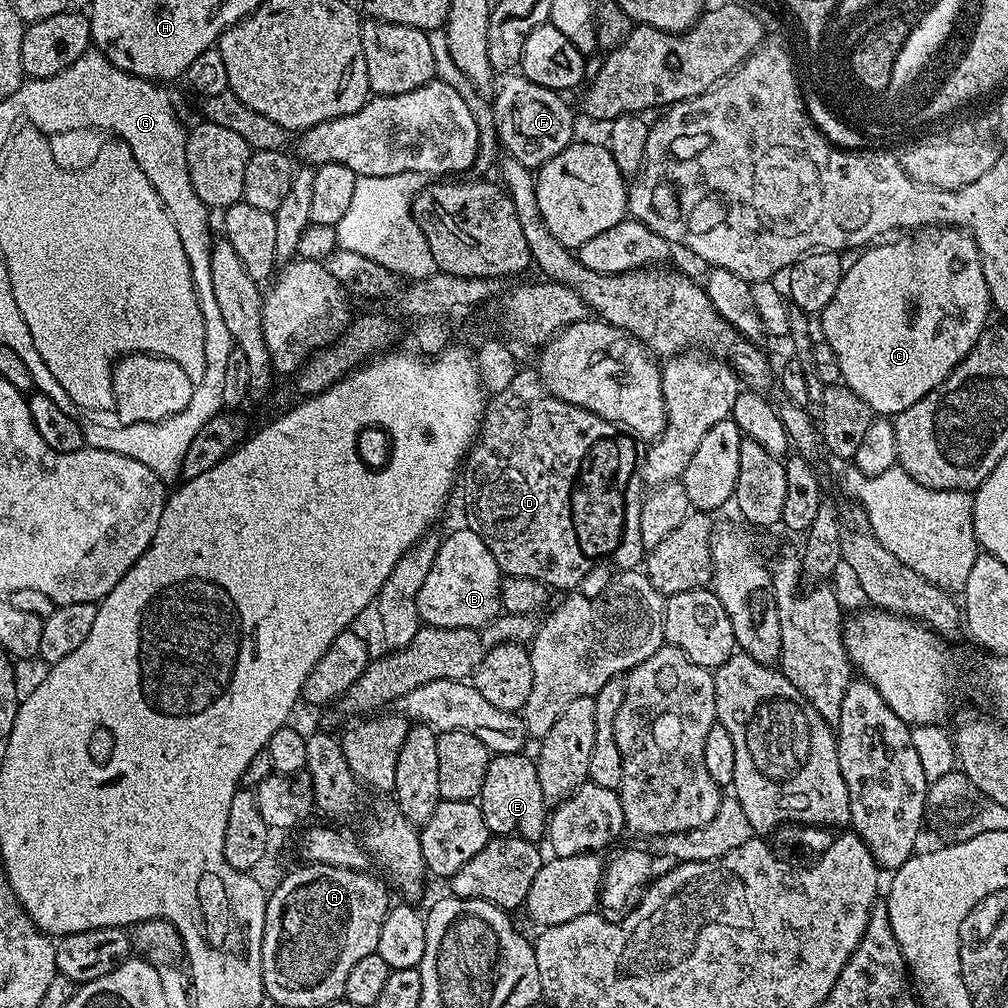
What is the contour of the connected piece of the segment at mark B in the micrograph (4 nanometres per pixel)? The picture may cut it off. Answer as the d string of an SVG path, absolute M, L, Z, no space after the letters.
M461 526L457 532L452 532L448 537L443 537L440 540L440 548L436 551L436 557L434 558L434 566L430 566L430 574L426 574L426 582L422 582L422 590L418 590L418 610L420 611L421 621L425 625L433 628L478 628L481 630L487 629L488 625L501 615L502 609L500 607L500 582L502 579L502 573L498 562L494 558L494 554L490 554L490 550L486 546L486 542L482 542L482 538L478 534L474 534L471 528L467 526Z

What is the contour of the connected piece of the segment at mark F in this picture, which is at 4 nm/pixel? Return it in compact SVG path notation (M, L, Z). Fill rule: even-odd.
M512 74L500 89L497 87L496 101L491 101L492 118L496 121L496 138L503 151L509 156L518 158L522 166L539 170L568 145L573 143L572 108L564 101L561 93L546 86L530 82L523 74Z

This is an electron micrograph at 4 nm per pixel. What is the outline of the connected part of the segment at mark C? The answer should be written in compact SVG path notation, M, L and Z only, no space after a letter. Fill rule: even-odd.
M925 226L911 234L901 236L904 237L901 240L894 241L893 244L880 242L867 250L861 251L857 255L861 256L853 264L849 263L845 267L842 282L838 286L834 298L830 298L830 306L826 306L818 316L820 328L824 331L823 339L834 350L834 354L838 354L842 383L850 390L854 390L854 394L858 394L858 398L862 398L862 402L869 404L873 413L884 418L895 417L896 413L914 406L914 402L918 402L918 398L936 391L944 383L944 379L964 361L966 354L970 354L974 342L978 342L978 338L990 324L988 312L990 313L992 299L986 286L986 274L982 270L980 251L972 236L969 236L963 228L951 226Z

